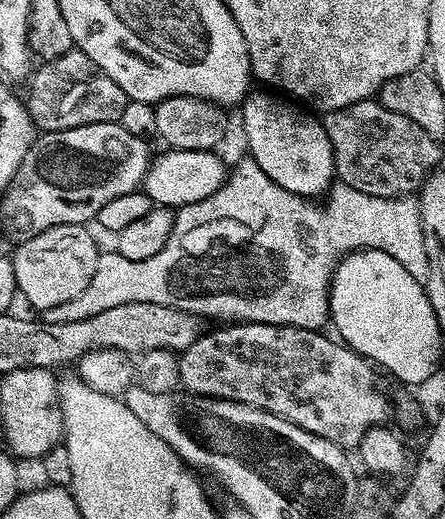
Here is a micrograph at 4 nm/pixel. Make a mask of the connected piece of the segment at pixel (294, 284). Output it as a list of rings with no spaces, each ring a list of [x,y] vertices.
[[[249,156],[243,157],[243,162],[238,162],[226,175],[226,181],[216,192],[196,204],[177,207],[174,216],[174,227],[172,236],[168,236],[168,244],[156,252],[156,256],[148,256],[148,260],[133,262],[116,252],[99,253],[96,272],[92,280],[88,280],[88,288],[76,296],[76,300],[68,300],[68,304],[60,304],[56,308],[45,311],[44,318],[47,322],[71,322],[72,320],[84,320],[88,316],[96,316],[98,312],[104,312],[106,308],[116,308],[118,304],[132,304],[133,302],[147,302],[148,304],[164,304],[177,310],[183,310],[189,314],[209,318],[226,318],[222,320],[235,320],[239,322],[267,322],[273,326],[299,326],[305,330],[321,331],[322,325],[327,325],[330,316],[330,279],[334,277],[334,270],[338,267],[339,262],[347,254],[356,250],[379,250],[388,252],[388,256],[395,258],[402,267],[404,267],[411,276],[418,282],[425,283],[428,276],[428,256],[424,252],[424,232],[422,231],[422,220],[420,208],[418,207],[417,197],[407,196],[404,198],[377,198],[368,196],[364,192],[356,192],[356,188],[344,186],[341,184],[331,185],[328,191],[326,203],[323,204],[322,210],[317,205],[317,201],[309,198],[301,198],[299,194],[288,192],[280,188],[268,176],[264,176],[264,168],[256,164],[256,160]]]

